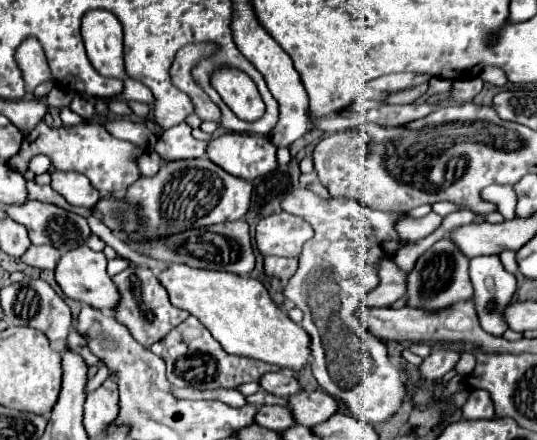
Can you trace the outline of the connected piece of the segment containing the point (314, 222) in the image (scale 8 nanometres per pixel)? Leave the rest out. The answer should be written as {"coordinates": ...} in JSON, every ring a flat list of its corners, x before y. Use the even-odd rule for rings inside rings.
{"coordinates":[[308,189,290,191,282,201,282,209,286,213,306,219,314,229,314,237,302,249,296,275,284,285,284,297,294,301,296,307,302,309,304,319,300,325,312,337,312,355,314,355,312,373,316,381,324,387,324,391,340,399,350,411,350,415,354,415,356,419,362,419,368,423,388,421,396,413,404,397,400,371,390,363,384,341,378,337,372,337,372,333,364,327,362,319,358,317,358,311,362,309,364,295,378,287,378,263,384,257,392,257,398,249,406,245,406,241,400,239,396,231,396,223,408,213,368,209,360,201,346,199,346,197,322,199,320,195]]}

